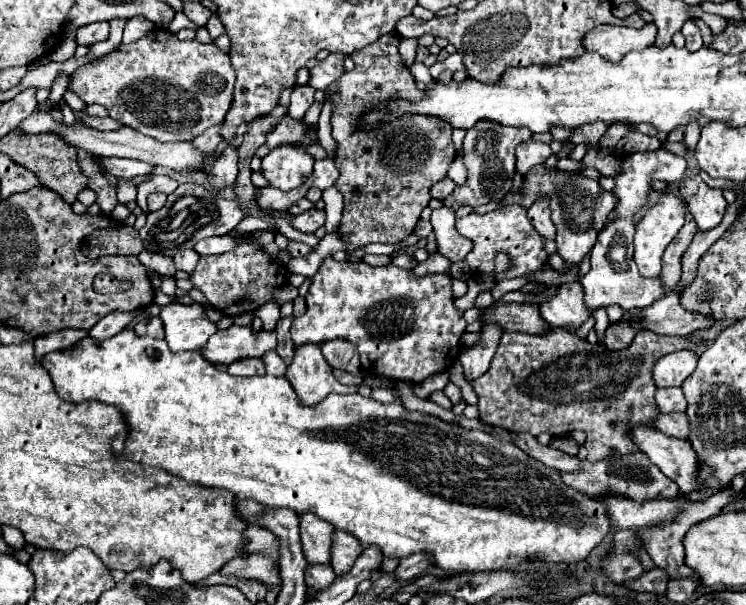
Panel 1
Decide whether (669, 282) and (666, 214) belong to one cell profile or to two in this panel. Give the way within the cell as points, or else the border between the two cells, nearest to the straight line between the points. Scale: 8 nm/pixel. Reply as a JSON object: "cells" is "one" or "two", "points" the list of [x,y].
{"cells":"two","points":[[659,277],[662,272],[663,254],[667,246],[683,227],[687,208]]}

